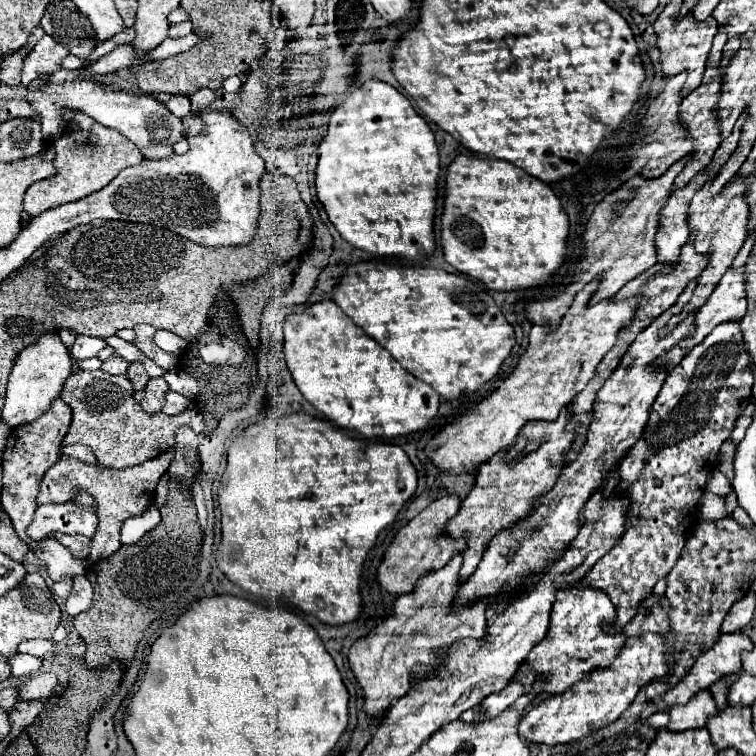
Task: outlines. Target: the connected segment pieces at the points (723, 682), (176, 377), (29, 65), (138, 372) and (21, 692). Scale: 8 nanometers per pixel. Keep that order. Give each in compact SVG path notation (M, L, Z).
M722 677L722 679L718 679L718 681L710 687L710 691L714 693L714 699L716 699L716 703L718 703L718 709L728 705L728 691L730 691L730 685L732 685L732 683L734 683L734 679Z
M172 369L164 375L164 379L172 391L182 393L184 397L196 397L198 395L198 383L186 371Z
M44 35L24 59L21 76L22 85L28 87L32 81L38 79L40 73L58 71L60 69L60 61L66 55L68 55L68 51L60 43L56 43L50 35Z
M132 361L130 363L130 367L128 367L128 371L126 371L126 377L130 379L130 383L134 385L134 389L136 391L142 391L144 387L146 387L146 383L148 383L148 373L146 373L146 369L144 369L144 365L140 363L140 361Z
M38 673L28 677L20 687L18 687L18 697L20 699L42 699L46 695L50 695L54 691L54 687L58 685L56 675L52 673Z

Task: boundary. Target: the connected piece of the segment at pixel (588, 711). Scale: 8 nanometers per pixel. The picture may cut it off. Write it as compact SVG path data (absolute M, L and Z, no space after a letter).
M644 635L638 639L626 639L622 651L622 667L616 669L610 665L608 669L594 669L586 679L582 679L576 687L562 695L552 695L536 705L532 705L520 719L518 733L528 743L540 745L562 745L570 741L578 741L590 735L596 729L602 729L616 721L628 705L634 701L640 687L648 685L652 679L668 675L670 667L664 655L664 637L662 635Z

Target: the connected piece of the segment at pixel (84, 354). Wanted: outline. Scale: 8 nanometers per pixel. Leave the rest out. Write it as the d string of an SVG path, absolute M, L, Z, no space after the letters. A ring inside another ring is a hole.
M78 335L74 345L70 347L70 357L72 357L72 363L78 363L80 359L88 359L88 357L96 357L100 349L104 349L106 343L104 339L98 339L98 337L84 337L84 335Z

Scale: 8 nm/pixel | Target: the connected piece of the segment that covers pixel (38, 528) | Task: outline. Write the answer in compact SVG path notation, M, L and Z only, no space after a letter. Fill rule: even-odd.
M68 501L60 505L38 505L32 523L28 525L28 537L32 541L40 541L54 531L68 535L94 535L94 527L98 527L98 517L88 507L78 507L78 503Z

